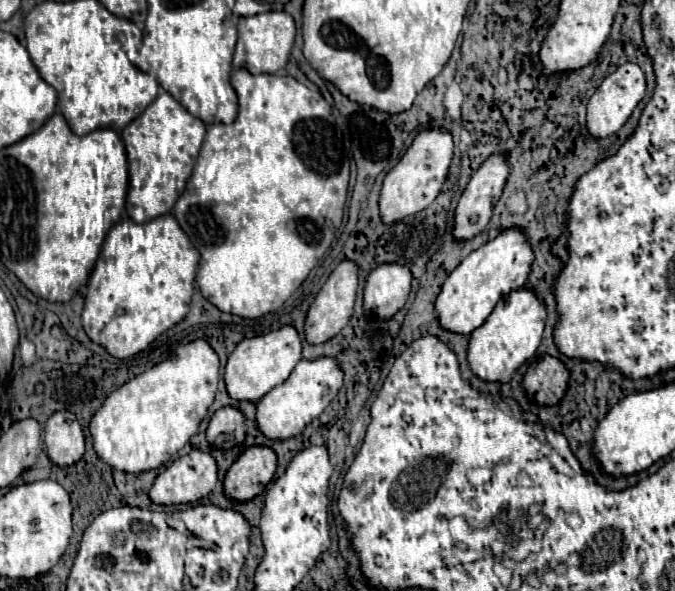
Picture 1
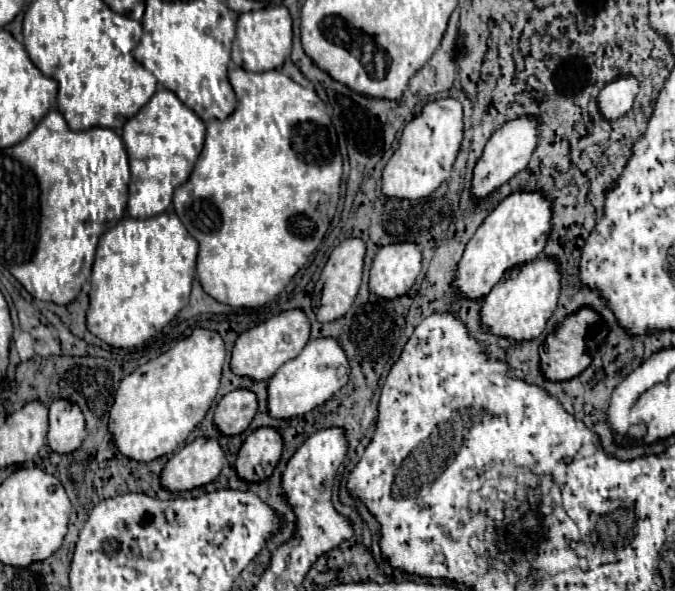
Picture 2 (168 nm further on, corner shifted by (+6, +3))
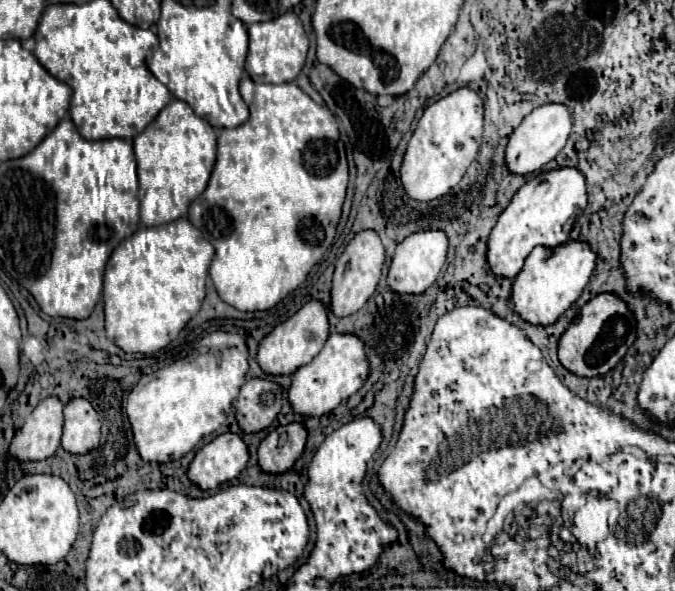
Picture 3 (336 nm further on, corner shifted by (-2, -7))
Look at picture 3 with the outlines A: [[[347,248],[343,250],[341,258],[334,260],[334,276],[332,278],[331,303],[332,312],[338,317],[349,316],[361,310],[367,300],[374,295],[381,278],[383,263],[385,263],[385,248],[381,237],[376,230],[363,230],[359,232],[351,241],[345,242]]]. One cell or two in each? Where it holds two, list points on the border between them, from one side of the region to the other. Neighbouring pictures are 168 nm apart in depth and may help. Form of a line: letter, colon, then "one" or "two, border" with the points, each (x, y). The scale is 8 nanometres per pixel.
A: one

